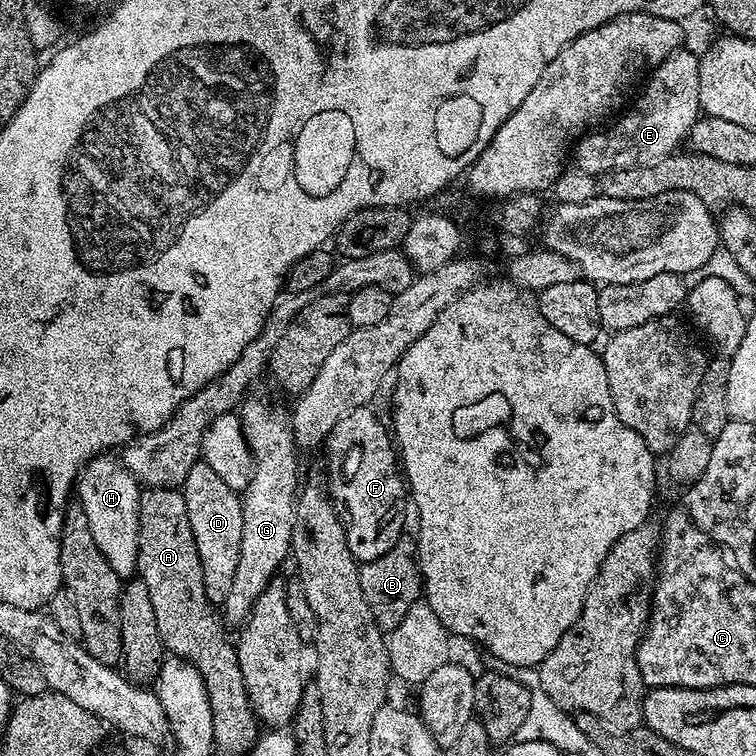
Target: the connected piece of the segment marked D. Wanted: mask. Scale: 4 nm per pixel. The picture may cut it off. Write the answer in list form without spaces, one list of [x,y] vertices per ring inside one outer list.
[[[203,462],[190,466],[182,485],[186,514],[190,514],[190,530],[194,530],[194,542],[198,546],[198,558],[202,562],[202,582],[206,598],[213,605],[223,605],[230,585],[234,583],[234,570],[238,570],[238,550],[242,550],[242,500],[218,473]]]

